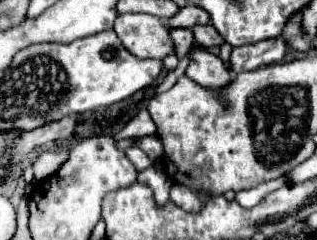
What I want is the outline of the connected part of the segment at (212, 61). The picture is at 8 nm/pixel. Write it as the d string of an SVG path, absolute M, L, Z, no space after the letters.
M193 49L187 77L211 91L223 91L233 79L225 69L223 61L205 49Z

